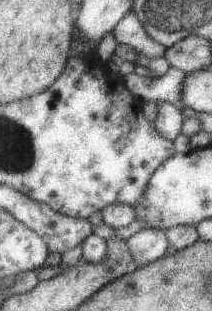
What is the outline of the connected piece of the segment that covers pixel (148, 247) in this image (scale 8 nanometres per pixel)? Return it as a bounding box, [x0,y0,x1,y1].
[125,228,169,266]

